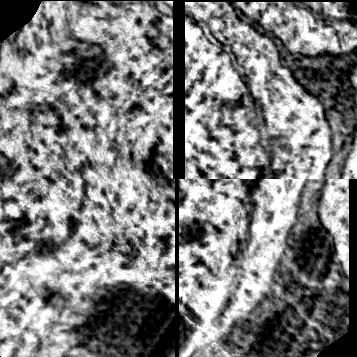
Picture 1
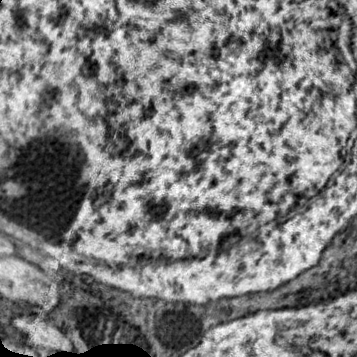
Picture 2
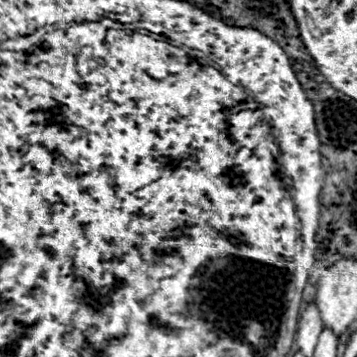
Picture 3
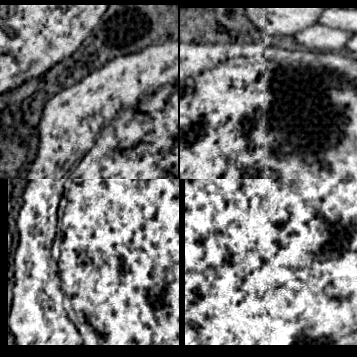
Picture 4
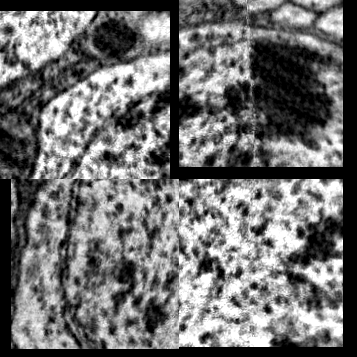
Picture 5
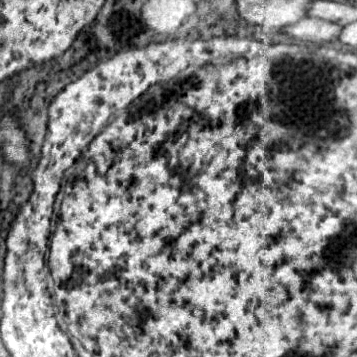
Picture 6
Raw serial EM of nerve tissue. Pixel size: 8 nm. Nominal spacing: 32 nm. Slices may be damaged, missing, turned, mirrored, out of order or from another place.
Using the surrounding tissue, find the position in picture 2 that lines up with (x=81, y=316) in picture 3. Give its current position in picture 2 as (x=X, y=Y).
(x=71, y=19)

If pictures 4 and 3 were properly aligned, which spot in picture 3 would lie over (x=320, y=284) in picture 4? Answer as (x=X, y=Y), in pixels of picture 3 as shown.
(x=50, y=274)

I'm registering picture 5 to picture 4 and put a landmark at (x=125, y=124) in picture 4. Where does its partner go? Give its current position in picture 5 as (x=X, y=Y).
(x=114, y=130)

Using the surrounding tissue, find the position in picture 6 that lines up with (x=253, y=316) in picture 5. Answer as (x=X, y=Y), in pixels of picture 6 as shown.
(x=267, y=324)

